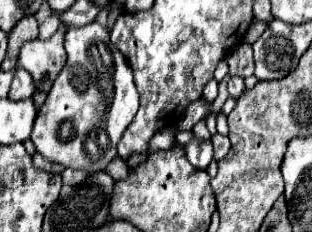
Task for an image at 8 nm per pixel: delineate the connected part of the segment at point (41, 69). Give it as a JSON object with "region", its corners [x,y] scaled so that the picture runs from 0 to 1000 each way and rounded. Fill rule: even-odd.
{"region":[[[189,103],[189,129],[157,164],[157,172],[99,172],[74,190],[67,233],[61,233],[61,284],[99,310],[119,397],[163,388],[163,362],[176,328],[196,310],[208,276],[208,207],[202,207],[202,155],[215,121]]]}

